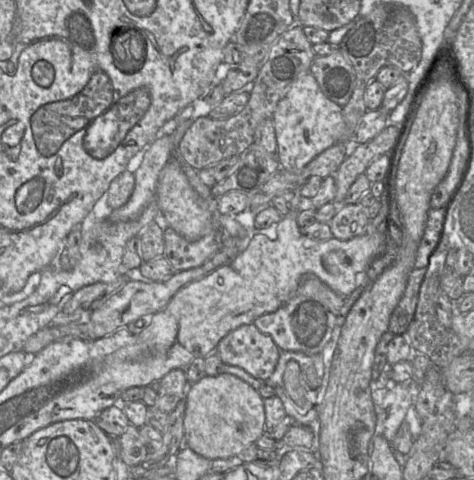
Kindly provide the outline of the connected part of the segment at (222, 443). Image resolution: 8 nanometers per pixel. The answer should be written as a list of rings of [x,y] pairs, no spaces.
[[[221,373],[205,376],[186,390],[184,445],[208,460],[237,456],[265,432],[264,399],[242,379]]]

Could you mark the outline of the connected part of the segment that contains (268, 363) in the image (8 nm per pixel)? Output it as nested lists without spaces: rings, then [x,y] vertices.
[[[254,323],[242,325],[223,337],[215,350],[224,364],[237,366],[266,381],[274,372],[280,349]]]

